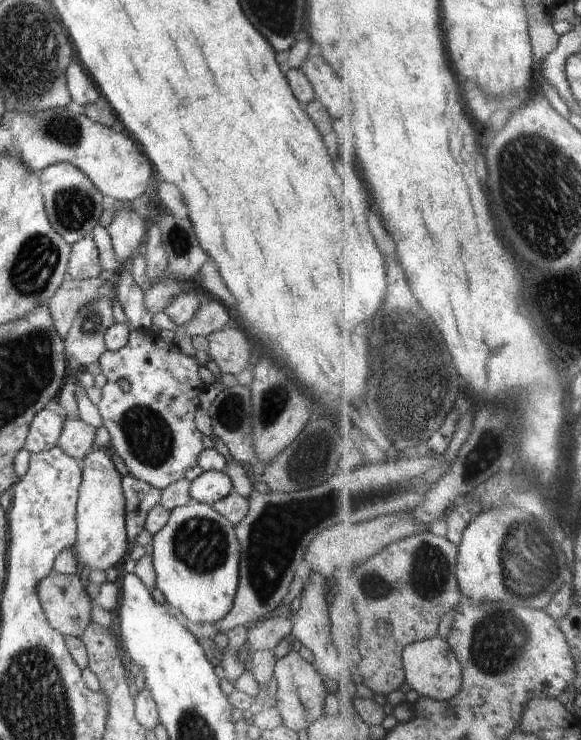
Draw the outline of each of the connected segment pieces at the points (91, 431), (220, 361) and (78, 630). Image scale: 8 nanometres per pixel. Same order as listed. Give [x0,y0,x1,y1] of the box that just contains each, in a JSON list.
[[57,416,96,468],[207,328,252,376],[38,571,92,638]]

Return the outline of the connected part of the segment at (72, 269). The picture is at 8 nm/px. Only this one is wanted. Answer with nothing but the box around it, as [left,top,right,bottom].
[67,237,102,281]

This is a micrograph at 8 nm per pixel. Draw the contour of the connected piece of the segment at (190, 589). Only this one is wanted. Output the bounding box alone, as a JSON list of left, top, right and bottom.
[153,502,240,624]

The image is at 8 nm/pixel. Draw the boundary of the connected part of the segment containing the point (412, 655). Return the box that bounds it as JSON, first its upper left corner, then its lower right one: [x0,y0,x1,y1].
[404,635,465,701]

